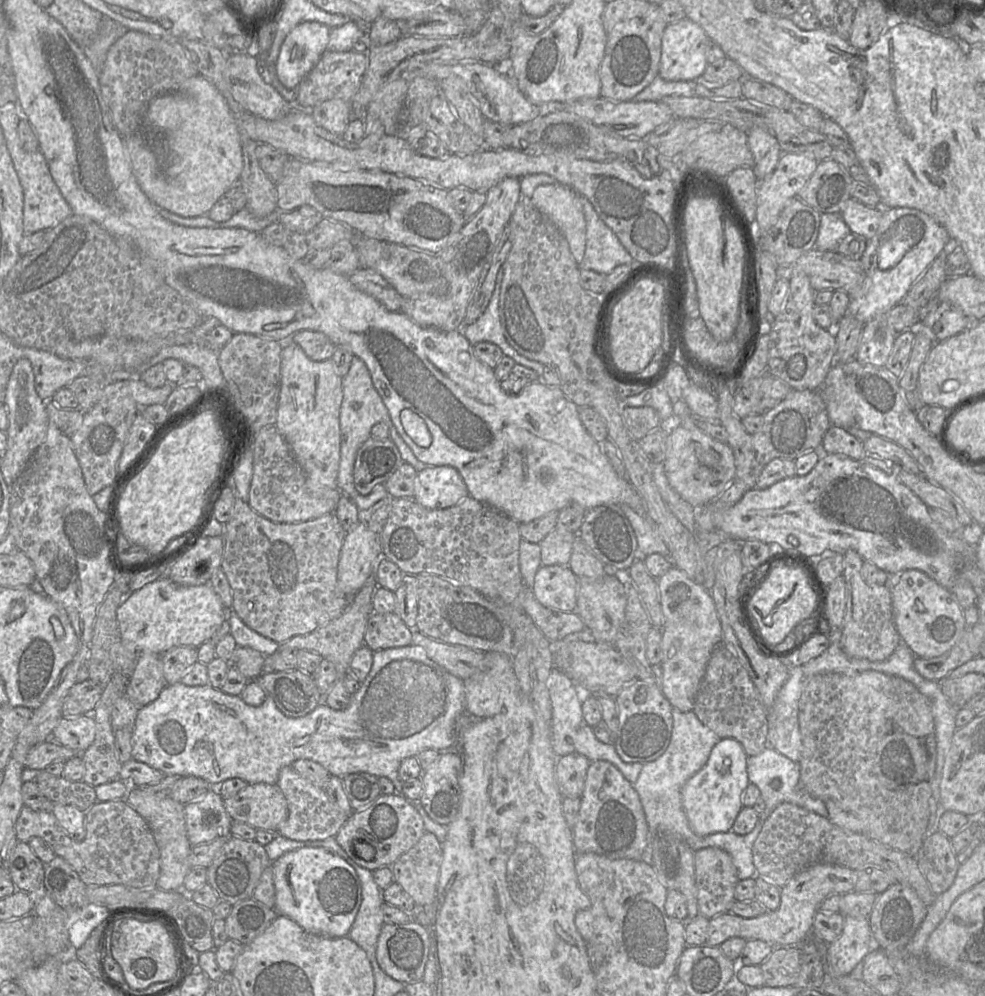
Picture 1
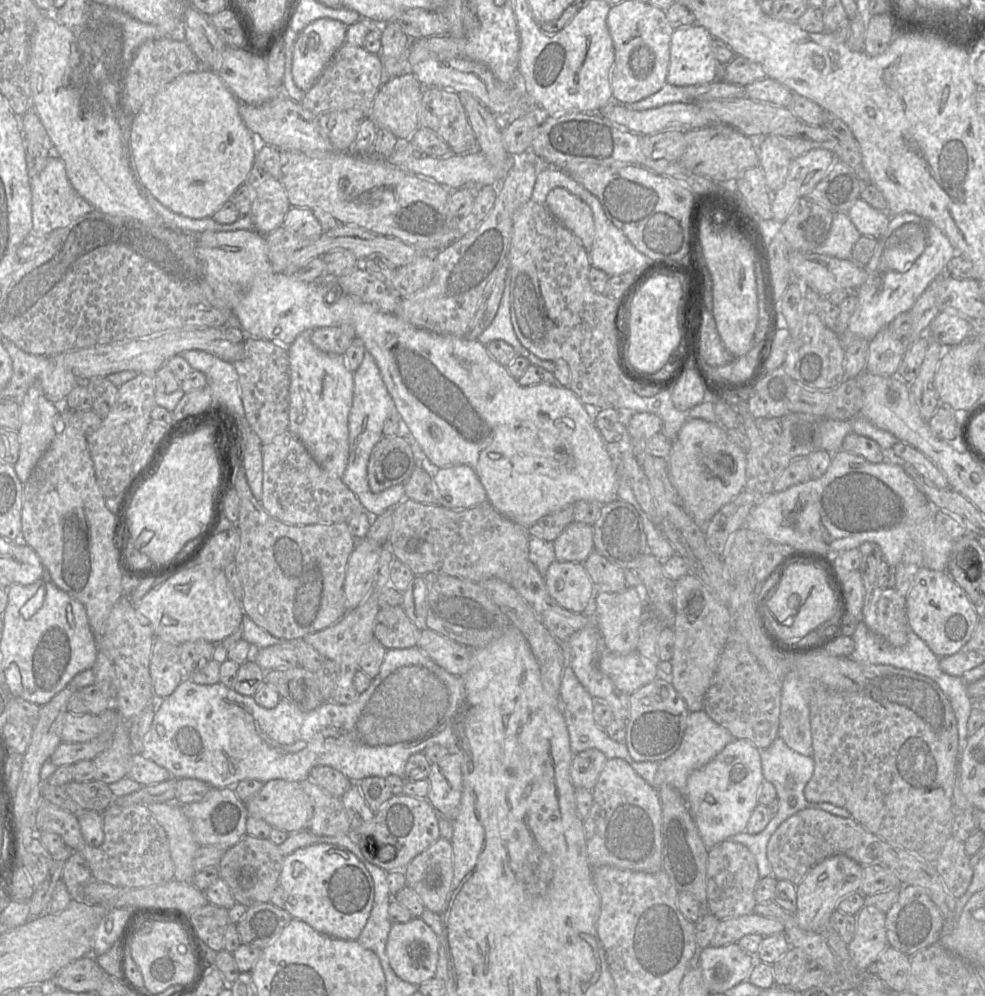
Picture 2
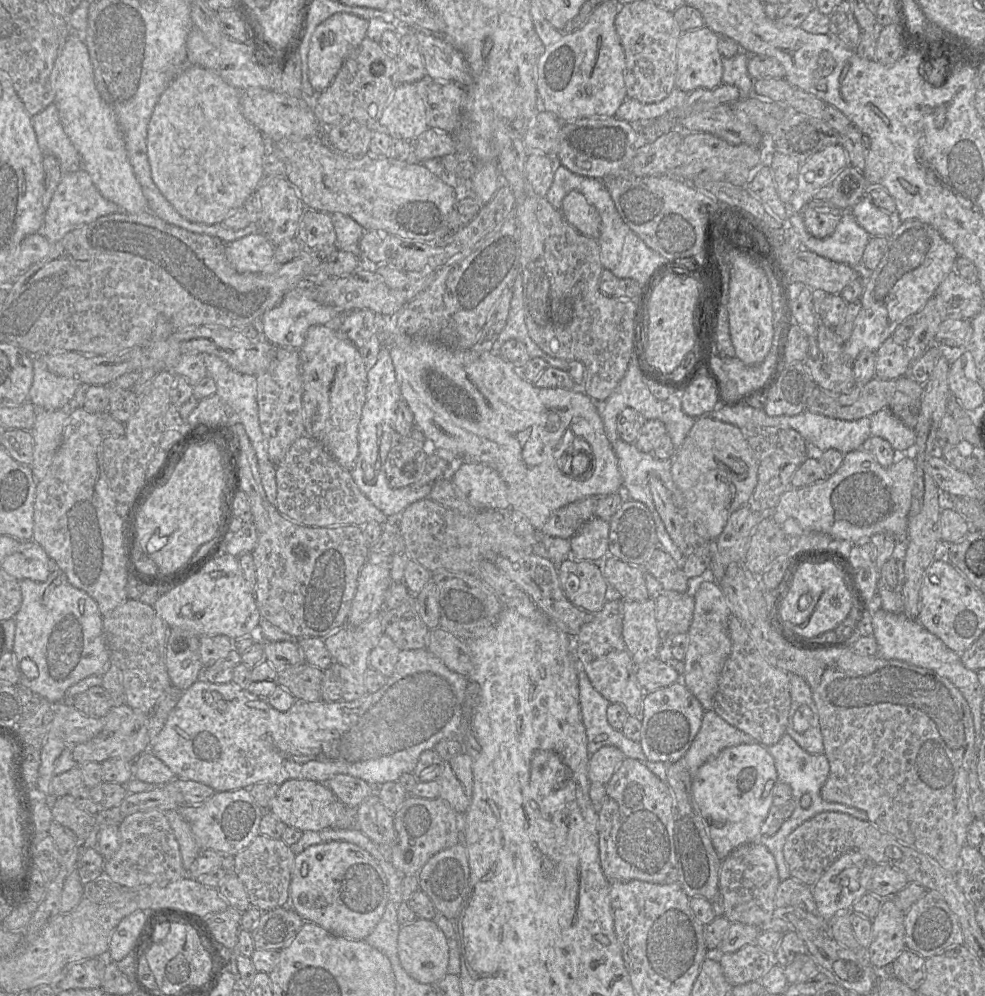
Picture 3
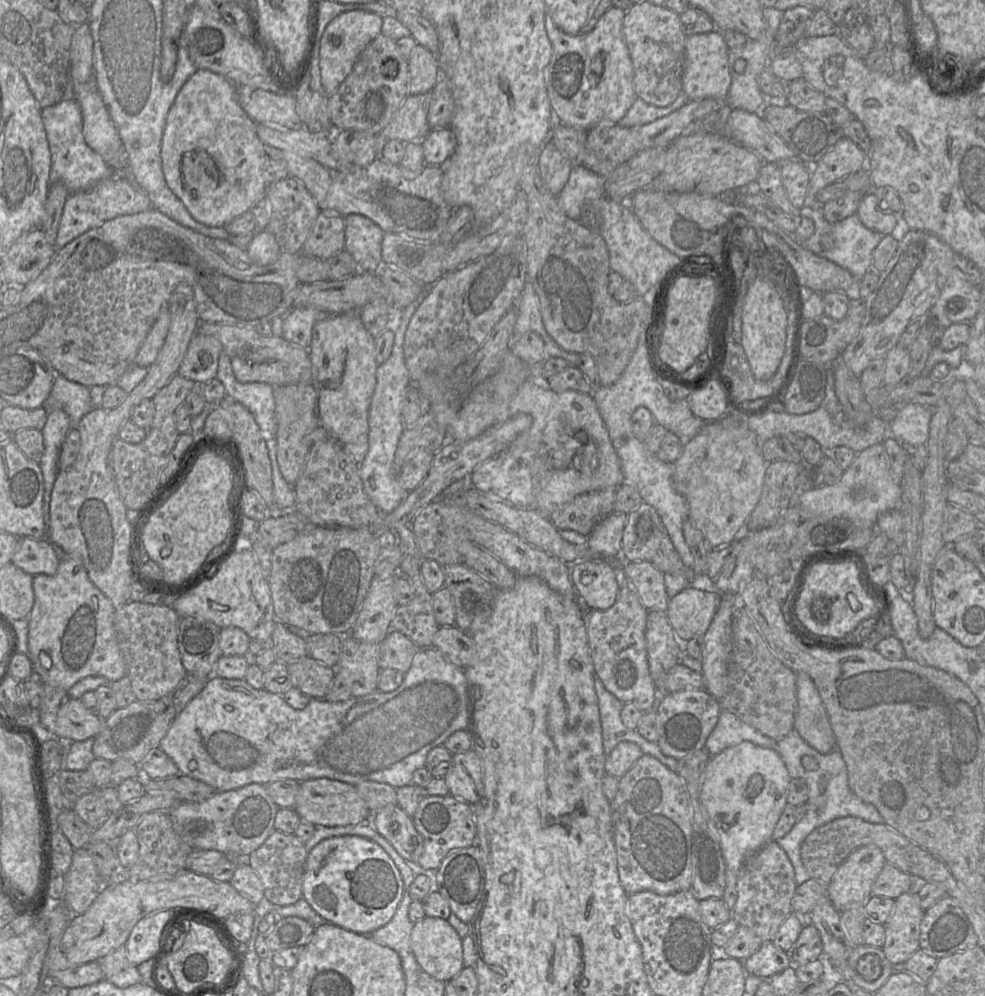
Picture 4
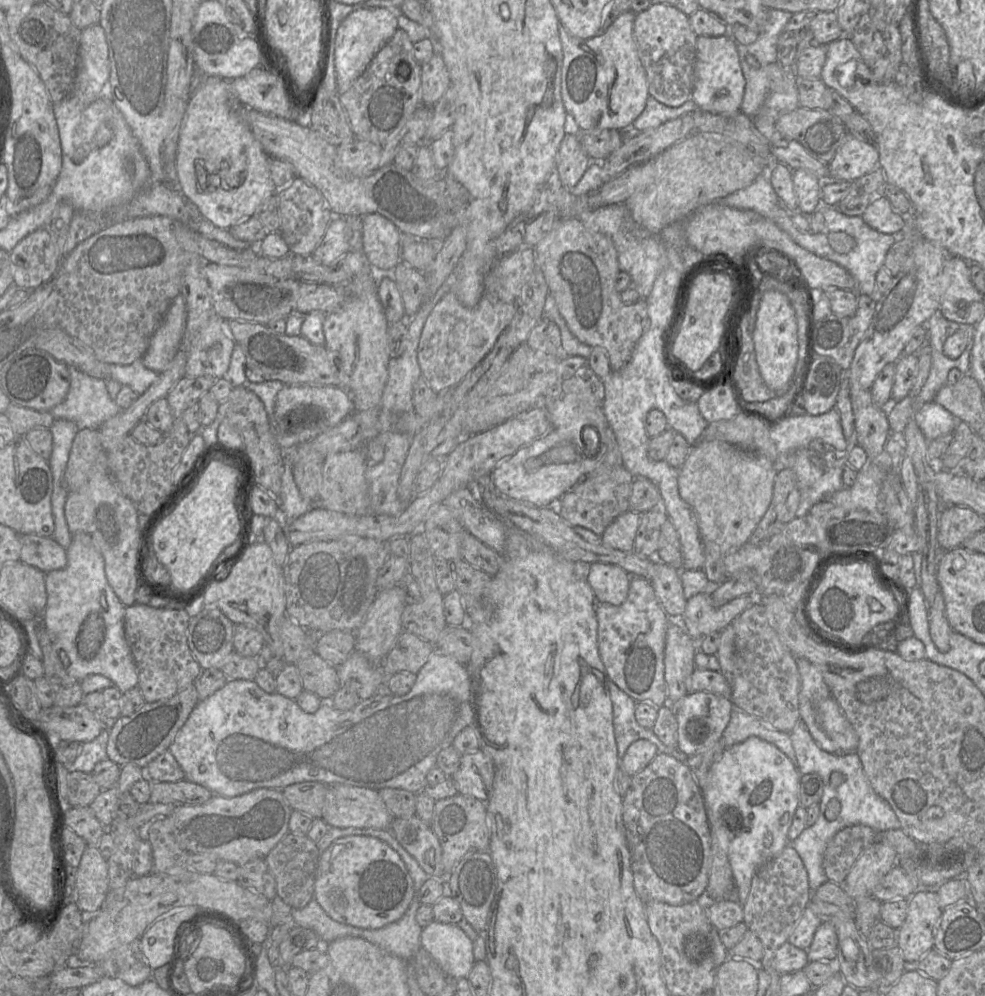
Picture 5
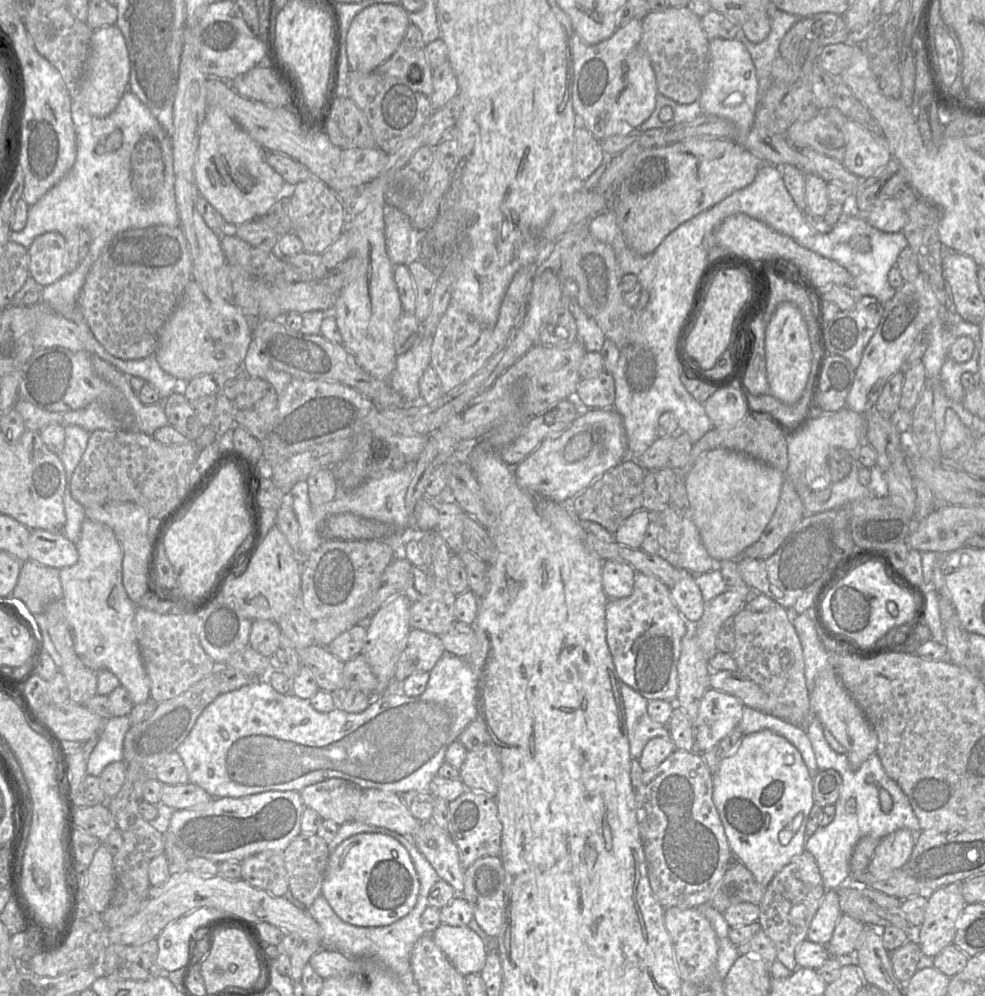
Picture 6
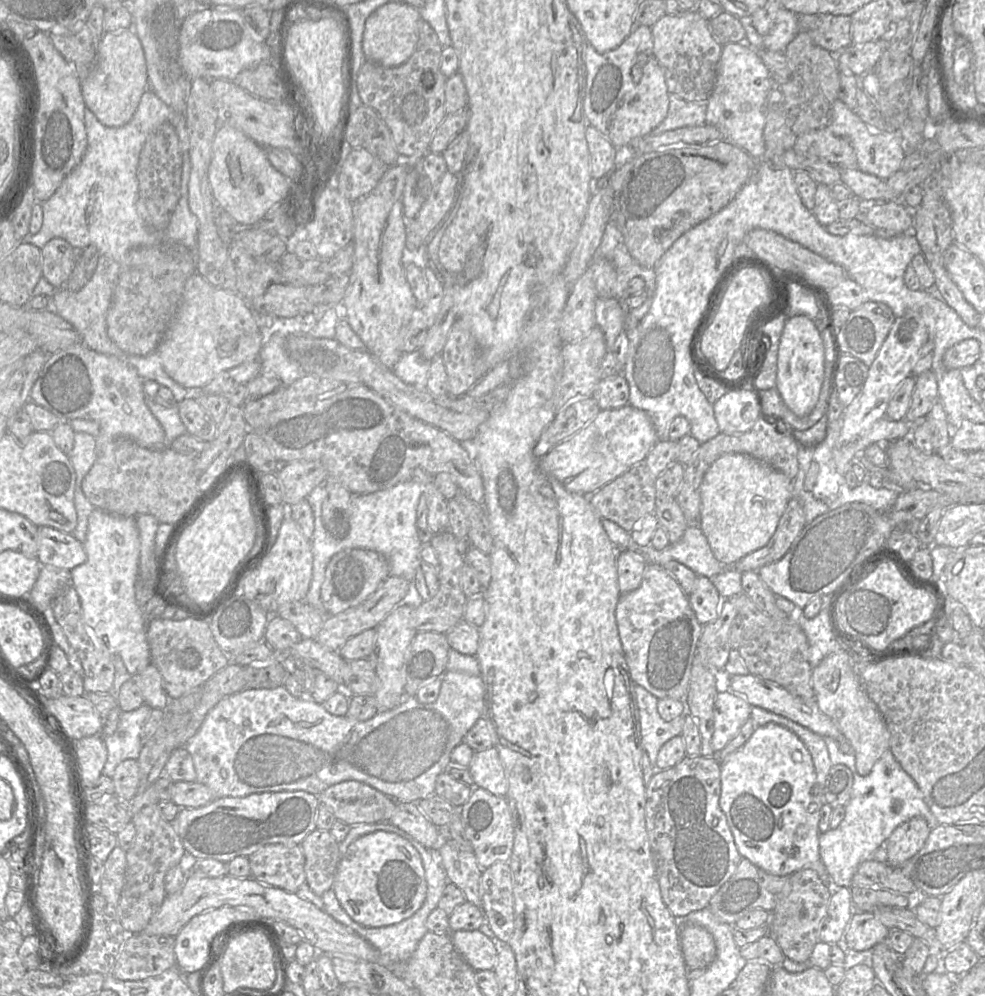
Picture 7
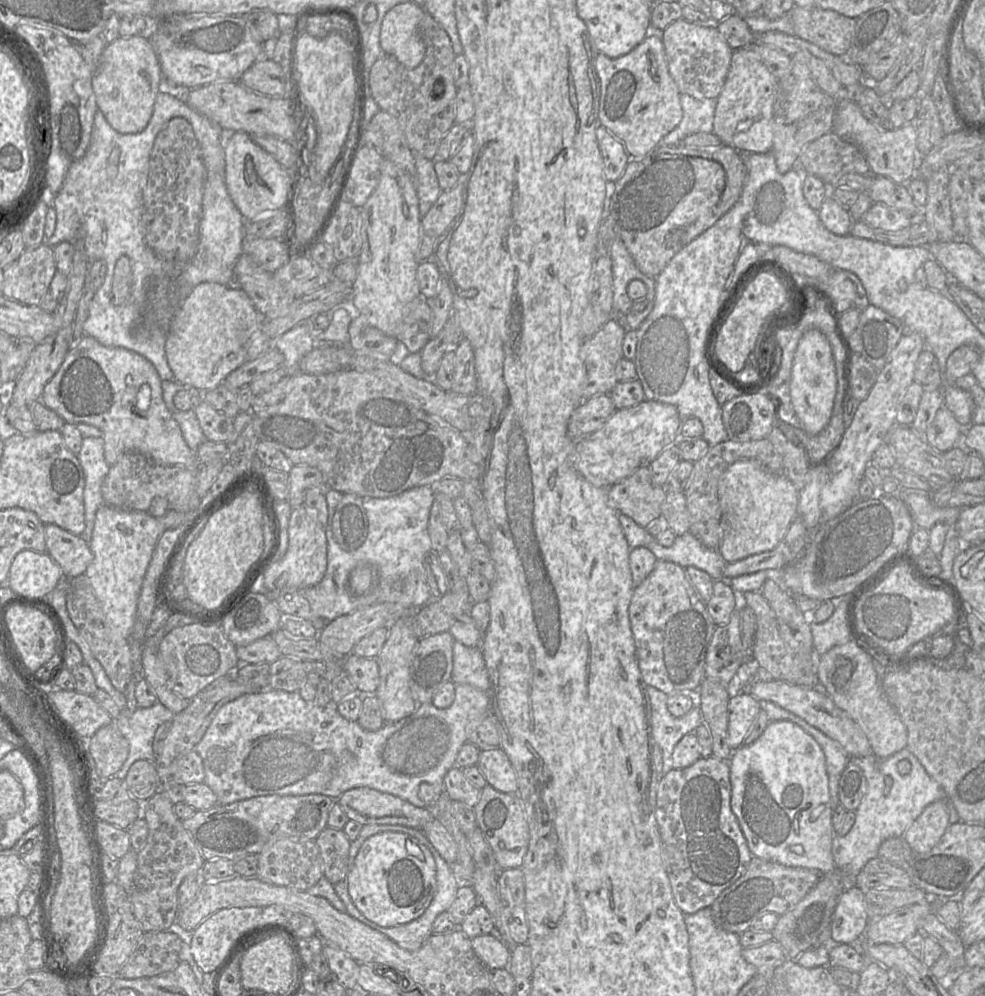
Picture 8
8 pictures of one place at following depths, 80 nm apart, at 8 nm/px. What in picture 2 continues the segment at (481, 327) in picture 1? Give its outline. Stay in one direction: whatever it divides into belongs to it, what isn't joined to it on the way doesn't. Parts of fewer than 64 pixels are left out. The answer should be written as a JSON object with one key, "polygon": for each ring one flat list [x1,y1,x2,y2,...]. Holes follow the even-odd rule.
{"polygon":[[507,274,507,276,505,275,504,285,505,282,507,282,507,284,505,289,502,291,503,297,499,304,495,318,491,324,477,337,477,340,484,345,495,340,503,340,513,346,518,356,526,358,532,365,539,366,553,372,557,366,555,362,538,358,536,355,527,350,518,340,510,317,508,290,509,274]]}

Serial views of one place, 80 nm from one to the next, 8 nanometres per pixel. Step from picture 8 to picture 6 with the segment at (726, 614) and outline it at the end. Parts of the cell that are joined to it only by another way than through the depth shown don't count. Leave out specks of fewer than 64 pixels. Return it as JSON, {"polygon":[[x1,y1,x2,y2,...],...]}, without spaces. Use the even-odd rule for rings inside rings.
{"polygon":[[683,571,682,577,670,588,670,594,683,617,698,623,705,611,705,604,695,577]]}

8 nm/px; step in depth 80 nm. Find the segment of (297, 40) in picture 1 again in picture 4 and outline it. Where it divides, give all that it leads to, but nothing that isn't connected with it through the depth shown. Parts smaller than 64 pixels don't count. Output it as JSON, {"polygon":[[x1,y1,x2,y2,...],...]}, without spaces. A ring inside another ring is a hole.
{"polygon":[[361,9,343,12,328,23,319,40,321,83,327,95,335,93,351,73,362,51,380,35,382,23,382,17]]}

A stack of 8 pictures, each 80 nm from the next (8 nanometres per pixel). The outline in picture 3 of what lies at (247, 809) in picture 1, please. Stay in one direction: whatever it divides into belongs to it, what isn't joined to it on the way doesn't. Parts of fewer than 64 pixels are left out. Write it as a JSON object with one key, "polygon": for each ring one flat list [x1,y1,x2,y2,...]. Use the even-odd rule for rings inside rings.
{"polygon":[[292,779,280,784,278,793,271,801,267,812,277,816,288,827,301,831,318,831,333,828,333,823,340,817,340,809,345,809,345,805,324,783]]}

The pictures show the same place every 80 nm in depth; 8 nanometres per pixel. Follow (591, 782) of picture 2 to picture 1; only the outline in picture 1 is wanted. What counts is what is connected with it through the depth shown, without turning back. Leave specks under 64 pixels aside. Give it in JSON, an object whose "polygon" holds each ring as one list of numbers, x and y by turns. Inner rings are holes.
{"polygon":[[577,753,559,757,555,776,564,799,580,798,591,762,593,761]]}

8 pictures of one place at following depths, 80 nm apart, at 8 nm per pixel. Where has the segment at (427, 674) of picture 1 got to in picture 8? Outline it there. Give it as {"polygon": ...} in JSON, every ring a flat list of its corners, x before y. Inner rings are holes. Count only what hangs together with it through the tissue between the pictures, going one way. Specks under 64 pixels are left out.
{"polygon":[[454,642,451,680,455,684,455,698,449,707,440,709,431,703,418,704,408,717,386,723,374,732,345,719,336,709,304,700,298,692,262,690,243,694,218,709,194,748,203,761,204,783,215,793,220,805,268,795,320,794,338,799,350,789,366,787,396,796,418,808,431,808,443,793,444,777,455,767,460,748,469,743,473,731,490,715,489,674,479,646,467,647]]}

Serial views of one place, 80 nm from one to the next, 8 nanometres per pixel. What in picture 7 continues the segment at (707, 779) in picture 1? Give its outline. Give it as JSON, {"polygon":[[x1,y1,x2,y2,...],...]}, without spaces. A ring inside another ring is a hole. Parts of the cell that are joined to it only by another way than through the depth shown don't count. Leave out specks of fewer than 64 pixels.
{"polygon":[[775,723,758,727,749,740,721,760,721,795,719,805,727,818,736,847,742,858,776,876,789,876,803,870,814,870,828,888,832,880,819,852,819,828,823,804,813,794,817,775,811,754,800,738]]}

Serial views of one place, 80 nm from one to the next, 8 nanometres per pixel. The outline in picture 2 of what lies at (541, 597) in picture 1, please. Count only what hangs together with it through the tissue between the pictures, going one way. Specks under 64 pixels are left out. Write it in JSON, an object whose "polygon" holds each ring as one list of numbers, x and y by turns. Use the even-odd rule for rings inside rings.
{"polygon":[[554,561,544,579,549,595,573,612,584,613,598,592,582,562]]}

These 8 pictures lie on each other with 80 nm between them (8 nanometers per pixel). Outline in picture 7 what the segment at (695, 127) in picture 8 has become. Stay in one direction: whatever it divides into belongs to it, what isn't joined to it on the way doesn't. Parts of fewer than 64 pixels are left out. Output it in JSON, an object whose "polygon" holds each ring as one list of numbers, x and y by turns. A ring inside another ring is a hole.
{"polygon":[[670,93,668,114,651,134,659,134,681,127,704,125,706,112,707,100,691,102]]}

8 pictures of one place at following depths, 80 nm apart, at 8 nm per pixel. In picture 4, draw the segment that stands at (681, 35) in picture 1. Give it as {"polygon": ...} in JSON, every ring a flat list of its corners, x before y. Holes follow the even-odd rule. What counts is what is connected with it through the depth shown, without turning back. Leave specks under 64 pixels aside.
{"polygon":[[715,29,708,33,689,35,685,42,682,90,691,100,714,98,725,100,732,81,728,60,729,48,723,32]]}

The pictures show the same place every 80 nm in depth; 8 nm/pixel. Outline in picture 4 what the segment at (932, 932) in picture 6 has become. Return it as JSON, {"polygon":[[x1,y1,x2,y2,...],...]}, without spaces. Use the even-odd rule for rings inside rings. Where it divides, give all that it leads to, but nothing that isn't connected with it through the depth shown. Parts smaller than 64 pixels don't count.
{"polygon":[[908,892,894,899,894,907,889,919,884,923,885,943,881,948,888,961,894,965,902,965,917,950,920,949,920,925,926,910,920,905,916,893]]}

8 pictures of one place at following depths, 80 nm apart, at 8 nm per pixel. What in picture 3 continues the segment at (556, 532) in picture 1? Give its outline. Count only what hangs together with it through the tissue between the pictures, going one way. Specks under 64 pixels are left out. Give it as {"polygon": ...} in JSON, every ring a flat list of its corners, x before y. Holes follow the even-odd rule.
{"polygon":[[594,517,587,521,571,538,570,557,599,562,608,556,609,521]]}

